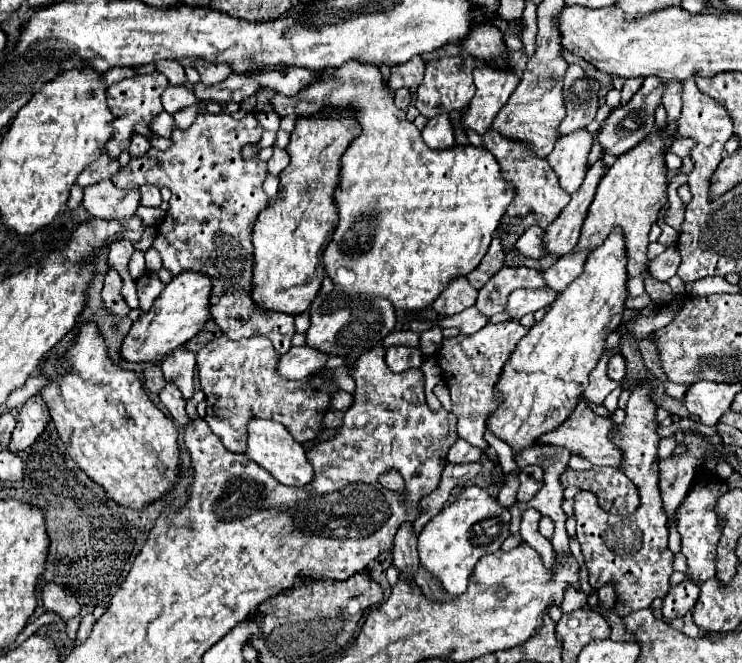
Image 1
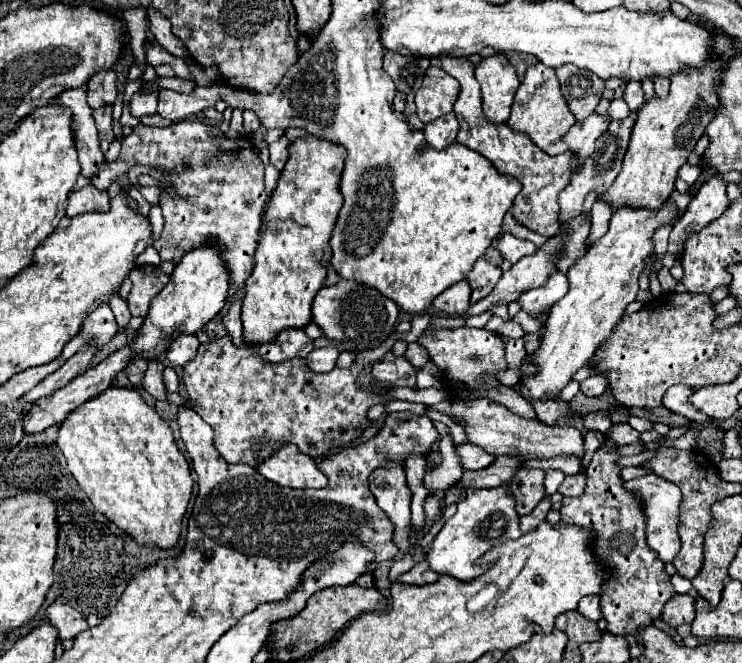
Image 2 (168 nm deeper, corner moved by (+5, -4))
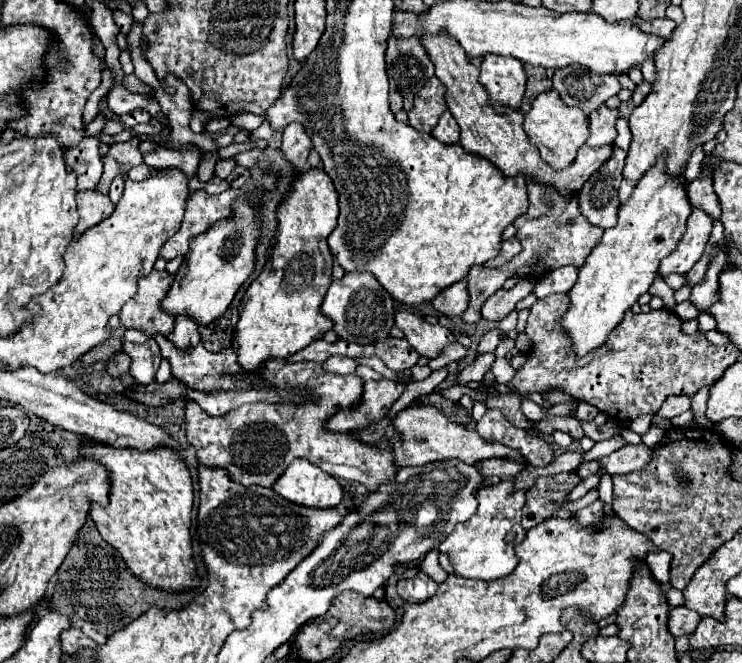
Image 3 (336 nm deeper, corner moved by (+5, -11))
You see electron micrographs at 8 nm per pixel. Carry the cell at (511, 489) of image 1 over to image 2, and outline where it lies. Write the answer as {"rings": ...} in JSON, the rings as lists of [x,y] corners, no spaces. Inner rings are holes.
{"rings":[[[555,457],[555,459],[531,459],[523,467],[533,467],[533,469],[557,469],[563,471],[565,475],[577,475],[581,473],[581,459],[577,457]]]}

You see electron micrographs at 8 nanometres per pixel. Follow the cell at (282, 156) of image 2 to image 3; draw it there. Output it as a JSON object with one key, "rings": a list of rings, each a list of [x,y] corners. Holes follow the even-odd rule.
{"rings":[[[293,122],[285,128],[283,132],[283,142],[281,142],[281,152],[283,152],[283,158],[293,166],[297,168],[299,172],[307,170],[309,164],[307,164],[307,156],[309,156],[309,150],[311,150],[311,140],[309,136],[305,134],[303,126]]]}

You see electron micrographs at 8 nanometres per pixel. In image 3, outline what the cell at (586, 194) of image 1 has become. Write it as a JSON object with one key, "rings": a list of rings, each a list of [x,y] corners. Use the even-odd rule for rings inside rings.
{"rings":[[[531,278],[519,280],[509,290],[505,290],[505,288],[497,290],[493,296],[489,296],[485,300],[485,304],[481,308],[481,316],[485,320],[501,320],[501,318],[505,318],[511,310],[515,310],[515,304],[521,298],[525,298],[525,296],[531,294],[531,290],[533,290],[533,280]]]}

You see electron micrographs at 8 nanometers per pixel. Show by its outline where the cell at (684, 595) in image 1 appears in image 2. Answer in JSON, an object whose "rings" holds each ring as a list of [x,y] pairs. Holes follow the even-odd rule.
{"rings":[[[673,595],[665,609],[663,609],[663,621],[667,621],[671,627],[679,627],[683,623],[691,623],[695,619],[695,597],[691,595]]]}

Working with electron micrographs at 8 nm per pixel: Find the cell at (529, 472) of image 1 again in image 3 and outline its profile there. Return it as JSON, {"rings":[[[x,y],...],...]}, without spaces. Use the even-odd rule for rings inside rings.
{"rings":[[[577,472],[557,474],[557,476],[541,476],[535,484],[525,492],[527,500],[523,506],[521,524],[525,530],[541,524],[543,520],[551,518],[559,506],[563,504],[567,492],[581,482]]]}

